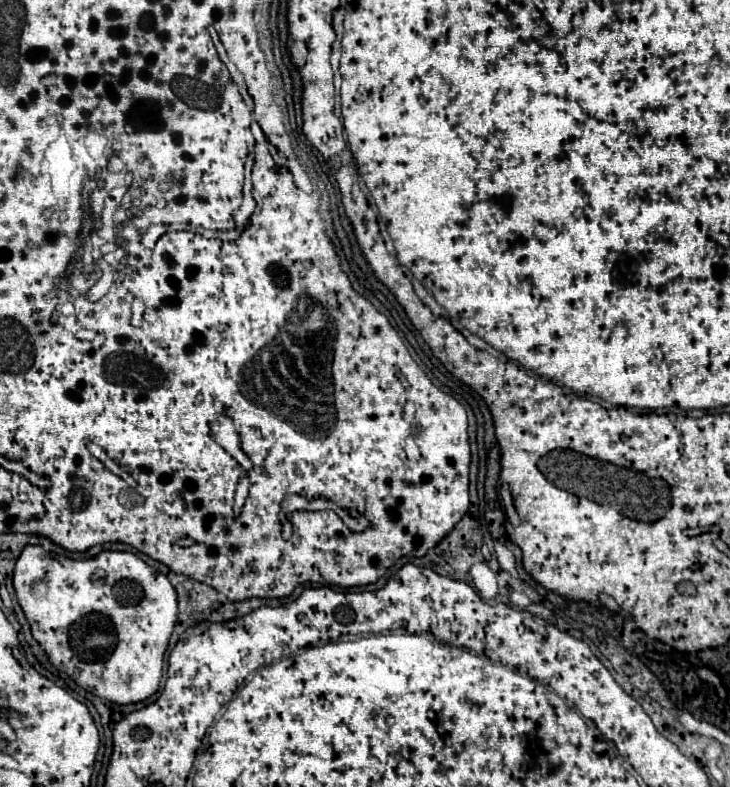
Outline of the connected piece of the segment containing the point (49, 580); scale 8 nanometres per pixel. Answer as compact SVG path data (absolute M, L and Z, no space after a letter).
M28 545L14 567L14 589L22 611L32 627L32 637L50 657L52 665L70 675L86 691L118 703L138 703L158 691L162 659L176 623L176 591L166 575L148 567L130 551L102 551L94 559L74 561L51 557L42 547Z

